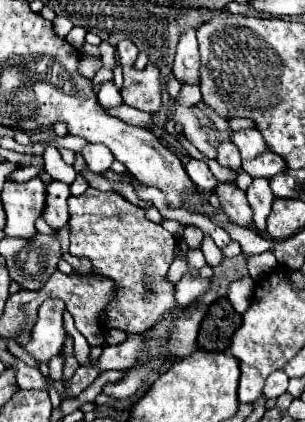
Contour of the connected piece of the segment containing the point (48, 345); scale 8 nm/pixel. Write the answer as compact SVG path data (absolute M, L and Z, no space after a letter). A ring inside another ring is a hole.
M49 298L39 308L39 320L31 330L31 342L23 346L39 364L47 364L53 356L61 352L65 330L63 330L63 312L65 302L61 298Z

